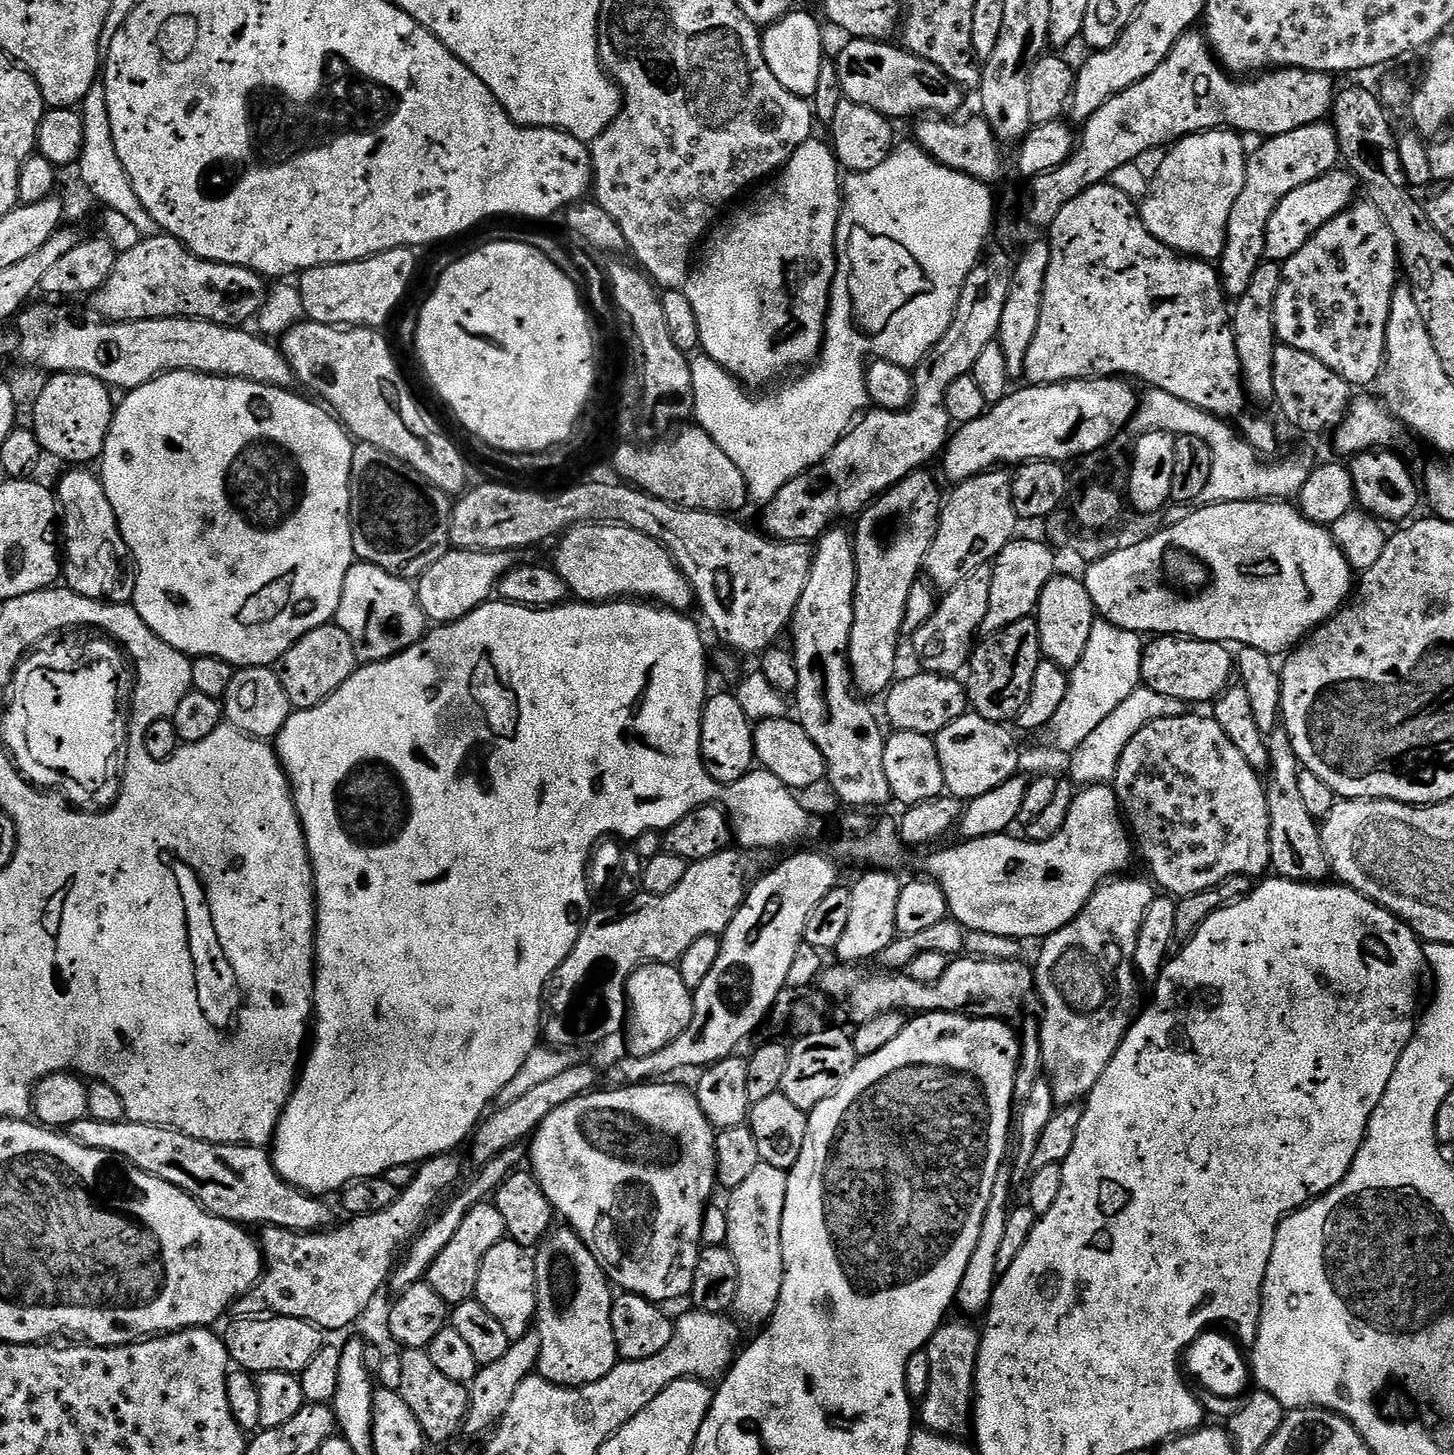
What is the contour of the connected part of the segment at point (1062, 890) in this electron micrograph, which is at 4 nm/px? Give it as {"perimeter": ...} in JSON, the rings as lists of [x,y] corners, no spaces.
{"perimeter":[[[1094,784],[1073,795],[1070,814],[1066,814],[1066,826],[1062,826],[1054,838],[1037,842],[1027,838],[1015,840],[1012,834],[1001,834],[964,840],[957,848],[944,848],[934,853],[925,862],[924,868],[928,871],[925,873],[936,881],[942,894],[946,894],[951,919],[968,932],[998,934],[1025,942],[1035,936],[1043,938],[1062,930],[1062,926],[1084,909],[1101,884],[1113,873],[1123,873],[1120,871],[1131,862],[1132,852],[1134,856],[1134,844],[1115,791],[1108,784]]]}

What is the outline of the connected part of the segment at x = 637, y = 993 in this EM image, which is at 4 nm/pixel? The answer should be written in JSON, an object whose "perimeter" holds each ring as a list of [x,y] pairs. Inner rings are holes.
{"perimeter":[[[643,964],[628,980],[626,1017],[627,1051],[634,1056],[650,1056],[674,1042],[692,1017],[693,989],[682,982],[679,967],[670,964]]]}

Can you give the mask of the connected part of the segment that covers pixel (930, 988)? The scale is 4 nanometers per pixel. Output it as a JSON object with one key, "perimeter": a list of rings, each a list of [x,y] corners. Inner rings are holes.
{"perimeter":[[[971,954],[965,955],[963,958],[956,958],[951,961],[948,965],[948,969],[946,970],[946,974],[942,974],[942,978],[938,978],[938,982],[934,982],[933,984],[924,984],[920,980],[914,979],[913,976],[909,976],[907,974],[901,974],[896,970],[879,970],[880,972],[868,972],[865,976],[860,976],[861,969],[856,966],[849,967],[849,965],[837,963],[835,965],[836,968],[832,968],[832,966],[825,967],[819,981],[819,987],[824,987],[824,992],[828,996],[833,996],[836,1000],[841,1000],[844,1003],[844,1008],[848,1011],[848,1016],[850,1019],[856,1023],[856,1026],[864,1026],[860,1024],[866,1024],[869,1022],[875,1022],[878,1018],[878,1014],[889,1014],[893,1010],[898,1012],[903,1012],[905,1014],[923,1014],[926,1012],[949,1012],[952,1008],[984,1008],[984,1012],[1001,1012],[1001,1014],[1005,1018],[1011,1018],[1011,1016],[1016,1016],[1020,1011],[1023,1010],[1024,1007],[1027,1006],[1031,1000],[1034,1000],[1034,993],[1037,991],[1036,987],[1036,978],[1031,967],[1028,968],[1023,964],[1023,959],[1013,958],[1011,960],[993,960],[991,958],[977,958]]]}

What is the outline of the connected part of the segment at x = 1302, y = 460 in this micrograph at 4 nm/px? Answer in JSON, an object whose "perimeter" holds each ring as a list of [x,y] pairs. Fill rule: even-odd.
{"perimeter":[[[1149,387],[1148,392],[1139,397],[1134,409],[1134,415],[1130,421],[1133,433],[1143,434],[1145,432],[1170,432],[1173,436],[1193,436],[1202,438],[1206,446],[1210,446],[1210,454],[1214,454],[1214,470],[1212,471],[1212,483],[1210,485],[1210,500],[1214,504],[1224,504],[1229,498],[1240,498],[1244,502],[1251,500],[1266,500],[1269,502],[1288,502],[1299,497],[1302,486],[1306,486],[1306,478],[1310,478],[1314,467],[1314,459],[1308,452],[1300,452],[1297,456],[1288,456],[1285,460],[1281,458],[1266,462],[1255,448],[1249,446],[1247,440],[1238,435],[1237,429],[1232,428],[1227,419],[1210,414],[1201,408],[1190,406],[1190,402],[1182,402],[1182,398],[1174,398],[1174,394],[1166,394],[1166,390]]]}

